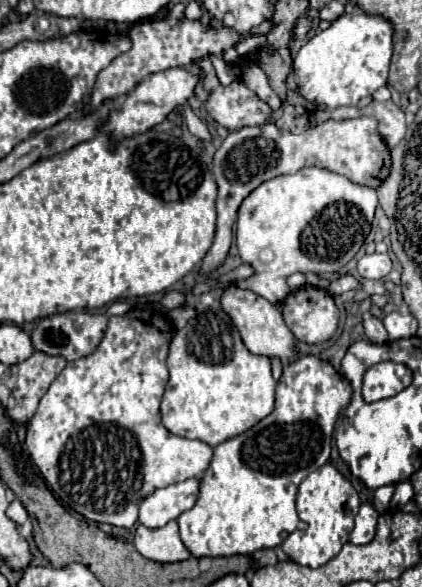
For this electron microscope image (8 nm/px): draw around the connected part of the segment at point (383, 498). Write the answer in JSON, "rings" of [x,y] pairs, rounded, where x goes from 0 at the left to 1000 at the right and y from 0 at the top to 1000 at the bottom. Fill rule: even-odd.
{"rings":[[[917,825],[917,828],[903,828],[903,831],[889,835],[884,862],[898,869],[898,876],[908,876],[908,869],[922,865],[922,855],[927,855],[931,838],[936,838],[936,828],[931,828],[931,825]]]}

